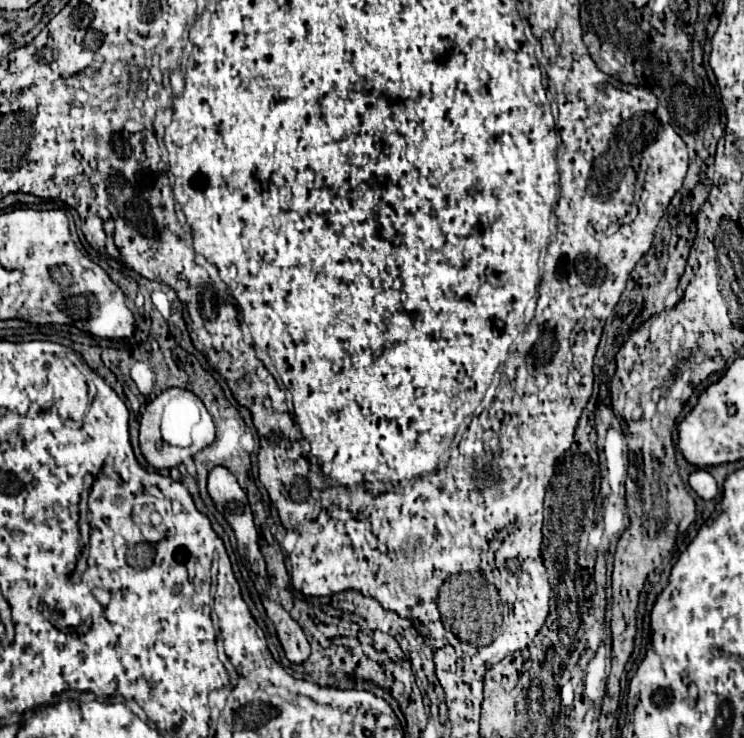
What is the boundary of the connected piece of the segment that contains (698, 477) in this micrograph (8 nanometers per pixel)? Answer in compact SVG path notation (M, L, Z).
M697 470L689 476L689 486L703 498L703 500L713 500L719 494L715 478L707 470Z

